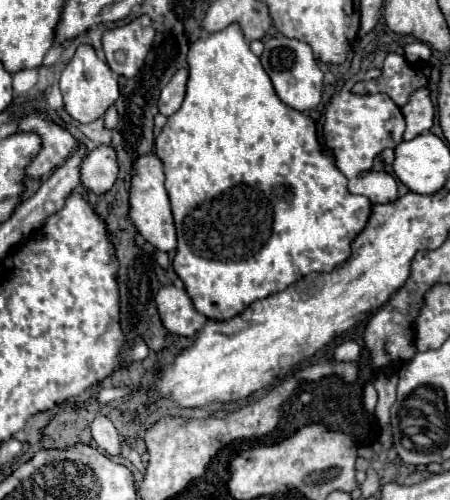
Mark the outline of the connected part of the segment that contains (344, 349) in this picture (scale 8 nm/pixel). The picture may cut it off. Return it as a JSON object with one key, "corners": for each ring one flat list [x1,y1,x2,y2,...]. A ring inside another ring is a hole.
{"corners":[[346,341,346,343,342,343,342,345,338,345,336,347,336,351,334,351,334,359,336,361,354,361,356,357,360,357,360,351,362,347,356,343,356,341],[358,353,358,355,356,355]]}

